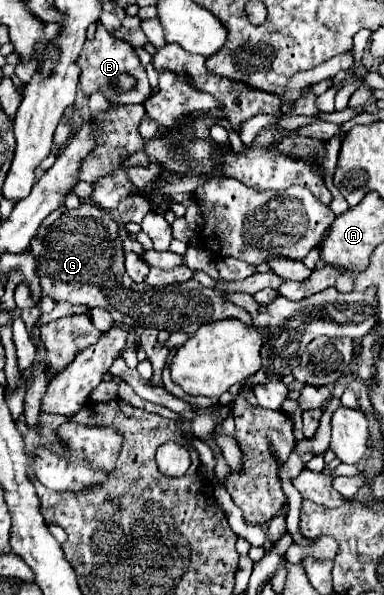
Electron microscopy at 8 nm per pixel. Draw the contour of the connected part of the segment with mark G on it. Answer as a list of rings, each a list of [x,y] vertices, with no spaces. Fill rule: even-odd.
[[[83,203],[73,211],[65,211],[47,231],[47,237],[43,241],[43,251],[39,255],[39,275],[41,275],[41,287],[43,293],[49,295],[55,301],[69,301],[75,305],[85,305],[85,307],[103,307],[111,313],[115,325],[127,325],[133,329],[157,329],[157,331],[183,331],[183,333],[195,333],[201,325],[219,321],[219,319],[239,319],[247,325],[251,325],[251,315],[243,309],[233,305],[231,301],[223,299],[223,295],[215,293],[215,289],[203,287],[199,281],[189,279],[185,283],[177,285],[163,285],[163,287],[151,287],[143,283],[131,281],[125,273],[123,265],[123,247],[121,239],[117,237],[117,223],[113,217],[95,205]]]

